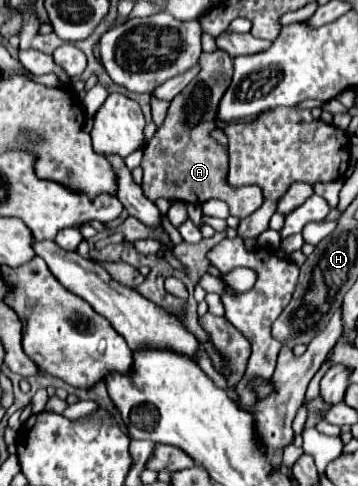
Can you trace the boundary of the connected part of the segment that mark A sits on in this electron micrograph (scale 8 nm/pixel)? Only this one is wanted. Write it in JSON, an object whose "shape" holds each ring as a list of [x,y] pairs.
{"shape":[[[218,49],[214,53],[202,53],[200,65],[202,69],[196,75],[196,85],[190,83],[172,99],[164,123],[144,149],[142,191],[150,201],[162,197],[202,205],[204,201],[220,199],[228,203],[230,215],[244,219],[260,207],[260,187],[232,187],[228,183],[228,149],[212,137],[212,131],[218,129],[218,103],[232,81],[232,57]]]}

